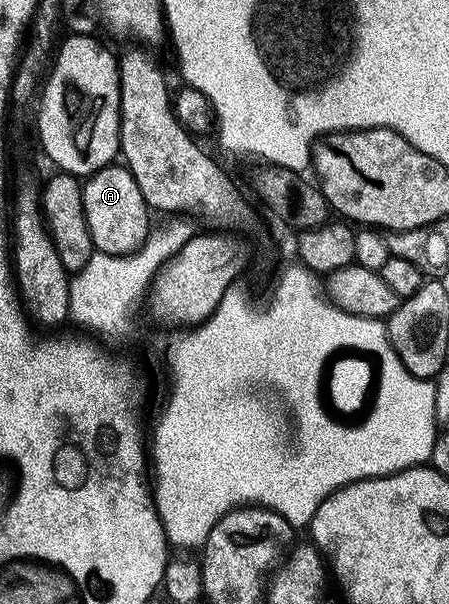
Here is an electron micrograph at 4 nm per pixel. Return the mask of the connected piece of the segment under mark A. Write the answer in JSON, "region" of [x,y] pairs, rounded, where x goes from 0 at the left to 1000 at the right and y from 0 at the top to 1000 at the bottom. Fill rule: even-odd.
{"region":[[[274,272],[232,275],[223,283],[185,296],[183,338],[200,397],[207,409],[225,422],[283,421],[321,404],[332,386],[330,354],[334,343],[330,333],[316,325],[316,311],[298,298],[298,291]]]}

